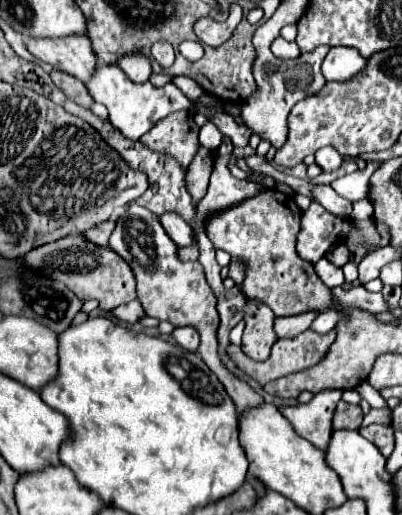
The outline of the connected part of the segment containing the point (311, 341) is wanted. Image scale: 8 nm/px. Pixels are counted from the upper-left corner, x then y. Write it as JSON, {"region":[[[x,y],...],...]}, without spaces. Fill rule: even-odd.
{"region":[[[335,329],[326,332],[326,334],[318,334],[314,330],[306,330],[302,334],[298,334],[296,338],[282,338],[278,340],[274,346],[272,346],[272,354],[268,360],[264,362],[256,362],[252,358],[248,358],[240,346],[234,346],[230,344],[228,346],[228,354],[232,356],[232,360],[238,364],[240,370],[244,370],[248,376],[252,376],[256,382],[260,382],[262,386],[268,384],[270,380],[278,380],[290,372],[298,372],[298,370],[304,370],[304,368],[310,368],[314,366],[316,362],[319,362],[327,353],[331,344],[335,341],[337,332]]]}

